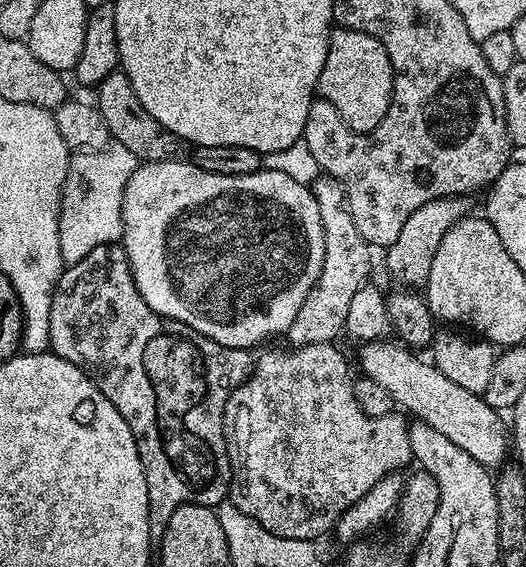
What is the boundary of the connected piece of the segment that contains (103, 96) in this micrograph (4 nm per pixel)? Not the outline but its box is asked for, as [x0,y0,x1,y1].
[96,69,180,163]

